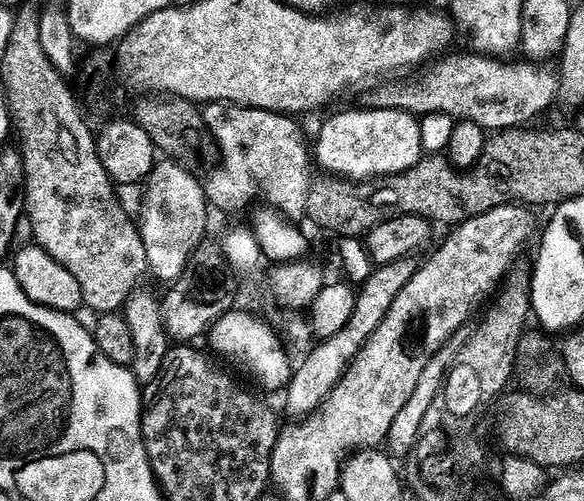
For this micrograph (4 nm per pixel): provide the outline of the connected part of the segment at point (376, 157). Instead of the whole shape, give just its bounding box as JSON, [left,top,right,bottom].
[314,108,425,182]

